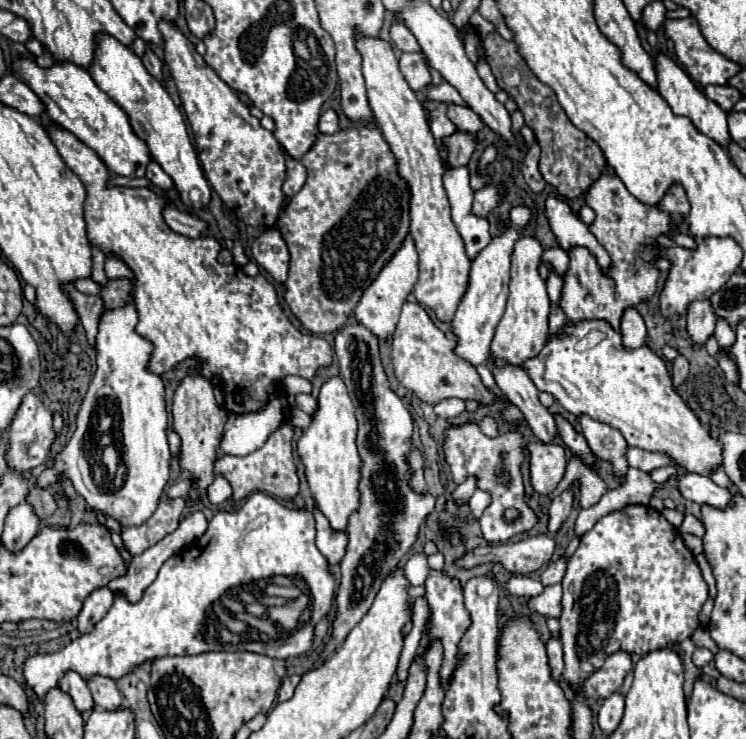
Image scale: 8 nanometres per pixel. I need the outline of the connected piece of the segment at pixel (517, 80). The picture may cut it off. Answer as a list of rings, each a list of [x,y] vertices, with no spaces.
[[[496,31],[484,37],[484,49],[486,49],[486,61],[496,77],[496,83],[500,89],[504,89],[518,105],[518,109],[524,115],[524,123],[534,131],[536,141],[540,145],[540,173],[548,185],[554,187],[558,197],[562,199],[574,199],[582,195],[602,173],[606,173],[608,163],[598,147],[596,141],[592,141],[584,131],[572,125],[572,121],[566,117],[564,109],[560,107],[554,91],[546,87],[526,63],[522,63],[522,57],[518,55],[518,49],[512,41],[502,39]]]

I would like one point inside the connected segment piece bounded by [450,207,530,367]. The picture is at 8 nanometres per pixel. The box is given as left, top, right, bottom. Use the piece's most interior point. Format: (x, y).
(475, 320)

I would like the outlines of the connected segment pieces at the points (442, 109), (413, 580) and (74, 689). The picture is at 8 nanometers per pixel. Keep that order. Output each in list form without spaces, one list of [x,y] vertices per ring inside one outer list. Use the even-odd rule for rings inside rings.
[[[426,101],[426,107],[432,113],[432,123],[430,123],[430,131],[436,139],[436,145],[440,149],[440,155],[446,157],[446,149],[442,145],[442,137],[452,135],[456,131],[456,125],[446,117],[446,105],[440,101]]]
[[[414,553],[414,555],[410,555],[410,557],[406,559],[402,571],[404,571],[404,577],[406,577],[406,581],[410,583],[410,587],[422,585],[422,583],[426,581],[428,571],[430,571],[428,561],[426,561],[426,555],[424,555],[424,553]]]
[[[68,671],[68,673],[62,675],[60,689],[66,691],[74,699],[74,705],[78,707],[78,711],[86,711],[86,709],[92,709],[94,707],[90,689],[88,689],[86,681],[76,671]]]

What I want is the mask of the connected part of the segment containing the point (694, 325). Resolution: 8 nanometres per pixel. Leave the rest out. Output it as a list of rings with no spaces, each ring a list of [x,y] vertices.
[[[710,299],[694,301],[688,305],[688,333],[694,343],[706,343],[706,339],[714,333],[716,313]]]

